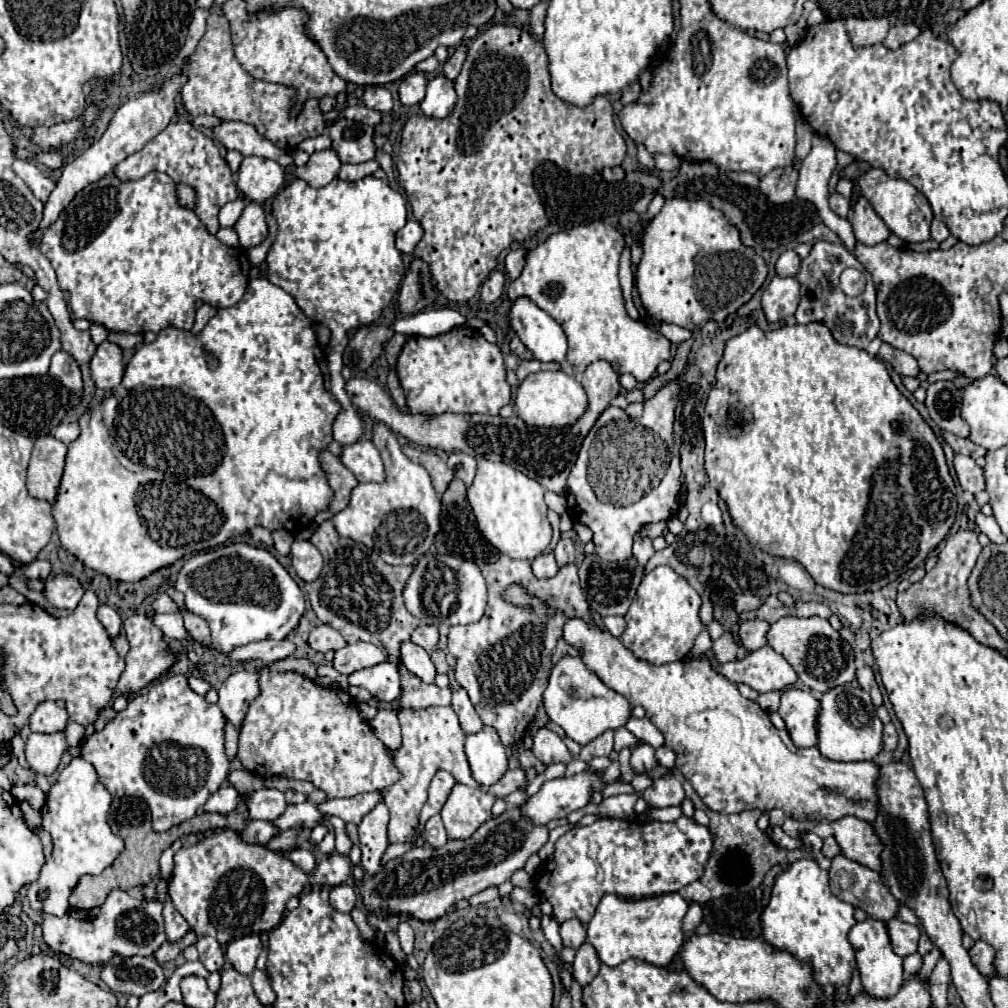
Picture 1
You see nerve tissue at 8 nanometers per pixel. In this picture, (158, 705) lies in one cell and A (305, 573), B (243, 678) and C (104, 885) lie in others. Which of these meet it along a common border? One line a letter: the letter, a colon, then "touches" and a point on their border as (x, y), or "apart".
A: apart
B: touches (221, 711)
C: touches (177, 825)

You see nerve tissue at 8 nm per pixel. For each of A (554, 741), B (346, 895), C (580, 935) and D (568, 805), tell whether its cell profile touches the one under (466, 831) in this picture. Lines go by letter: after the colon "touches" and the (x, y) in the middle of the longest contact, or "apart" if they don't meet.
A: apart
B: apart
C: apart
D: apart

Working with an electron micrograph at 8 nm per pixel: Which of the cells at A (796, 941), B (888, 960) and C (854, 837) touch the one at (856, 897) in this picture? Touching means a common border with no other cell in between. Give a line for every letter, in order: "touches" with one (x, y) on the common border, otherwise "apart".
A: touches (835, 894)
B: touches (876, 918)
C: touches (859, 863)

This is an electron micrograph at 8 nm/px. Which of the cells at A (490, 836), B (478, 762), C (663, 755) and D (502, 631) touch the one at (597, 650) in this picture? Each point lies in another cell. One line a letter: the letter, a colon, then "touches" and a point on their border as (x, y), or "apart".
A: apart
B: apart
C: touches (674, 752)
D: touches (563, 636)

